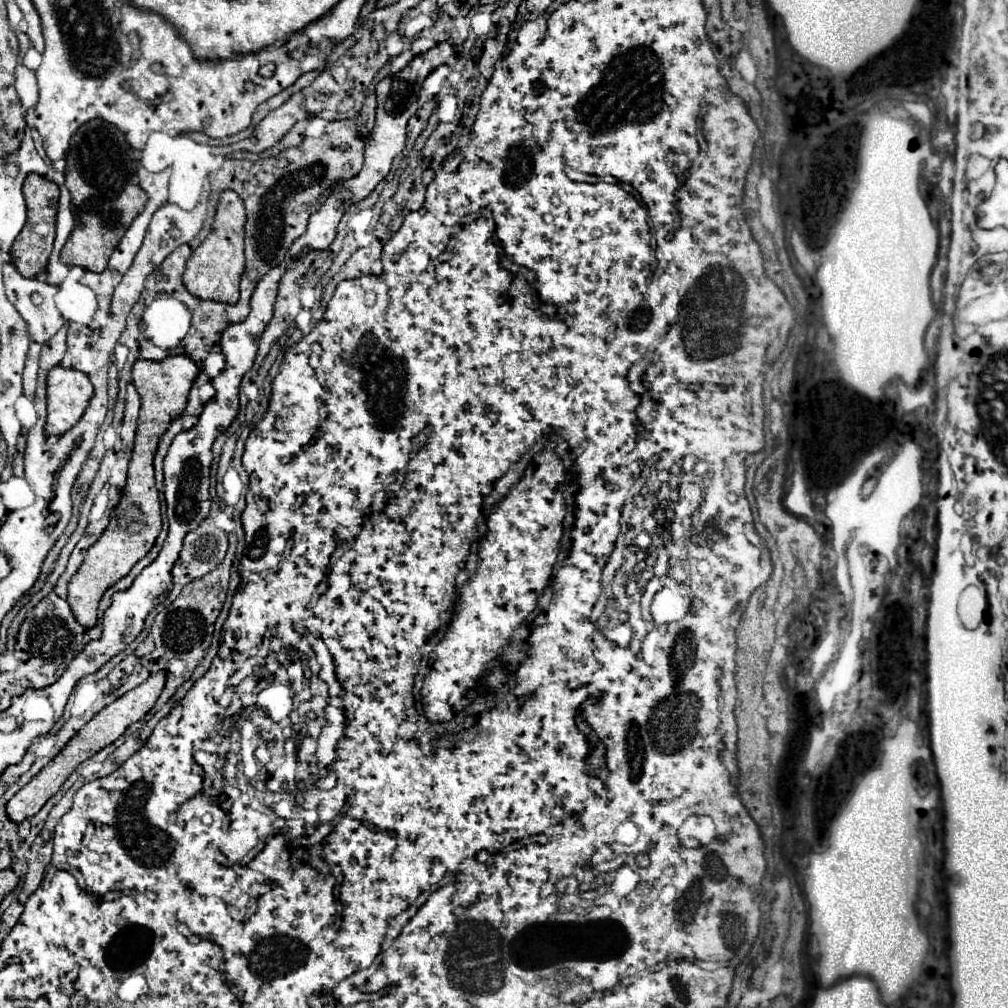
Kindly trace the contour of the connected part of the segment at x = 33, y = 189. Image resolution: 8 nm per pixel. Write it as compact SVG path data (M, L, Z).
M28 173L24 179L24 199L28 205L28 219L20 235L12 243L12 263L14 267L24 275L24 277L36 277L40 271L46 269L50 249L54 243L54 221L56 221L56 211L58 211L58 185L44 179L38 173Z

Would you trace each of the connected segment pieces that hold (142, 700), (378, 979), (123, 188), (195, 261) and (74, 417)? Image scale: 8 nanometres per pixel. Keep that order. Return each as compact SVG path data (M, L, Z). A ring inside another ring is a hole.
M156 673L152 677L148 677L144 683L140 683L136 689L124 693L120 699L116 699L114 703L110 703L108 707L104 707L100 713L96 713L68 743L66 747L38 773L32 777L32 781L28 785L24 785L8 803L6 803L6 815L12 821L24 821L26 817L36 815L44 803L62 787L62 783L68 779L68 775L76 769L76 765L80 765L82 761L86 761L88 757L92 757L94 753L98 753L100 749L104 749L106 745L114 743L134 721L140 721L156 703L160 691L164 689L166 683L166 673Z
M383 964L379 969L367 980L364 985L364 991L366 993L374 993L374 991L380 991L388 986L388 977L385 973L385 967Z
M102 119L84 123L72 137L66 155L66 187L72 195L72 207L78 223L60 251L60 261L64 265L78 265L82 269L102 273L130 223L142 213L146 193L134 183L128 151L130 147L118 127Z
M232 189L222 191L216 219L212 225L212 231L202 241L202 245L190 255L186 261L186 271L182 275L182 281L186 289L198 297L198 299L214 299L222 303L236 303L240 297L238 285L240 277L244 273L244 223L246 223L246 211L240 195Z
M56 365L48 373L46 385L46 435L62 435L72 429L84 415L92 395L94 387L84 373Z

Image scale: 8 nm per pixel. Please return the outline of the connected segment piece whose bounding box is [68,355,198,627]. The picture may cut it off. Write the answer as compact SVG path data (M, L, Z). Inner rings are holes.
M174 355L174 357L166 357L164 361L138 359L132 365L132 383L140 395L142 407L138 415L134 451L128 467L128 481L120 491L120 503L114 507L108 527L104 529L100 539L86 551L84 563L68 583L68 605L72 607L72 613L82 627L96 625L98 601L102 593L130 573L130 569L152 549L162 529L160 501L158 501L158 491L154 487L152 459L158 447L158 439L170 427L172 417L184 411L188 391L196 377L198 377L198 365L188 355Z

